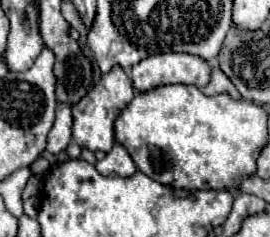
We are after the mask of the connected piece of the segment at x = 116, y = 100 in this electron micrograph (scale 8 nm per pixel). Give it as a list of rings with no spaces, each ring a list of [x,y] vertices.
[[[115,67],[113,71],[101,77],[101,81],[91,93],[87,93],[77,105],[73,105],[73,141],[77,141],[77,145],[83,149],[109,153],[111,147],[115,145],[115,121],[131,101],[133,101],[131,79],[125,75],[123,69]]]

